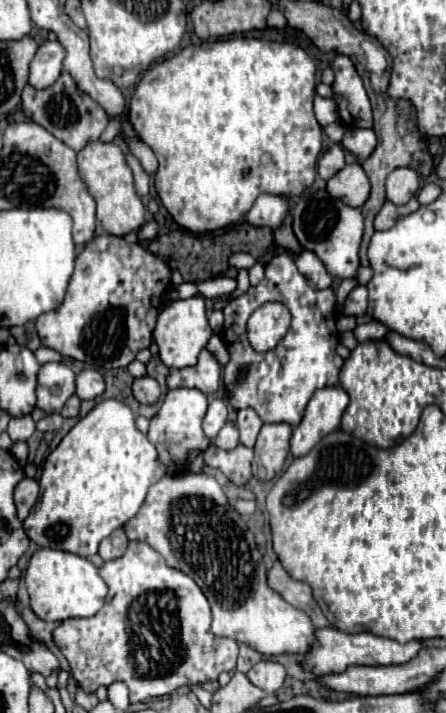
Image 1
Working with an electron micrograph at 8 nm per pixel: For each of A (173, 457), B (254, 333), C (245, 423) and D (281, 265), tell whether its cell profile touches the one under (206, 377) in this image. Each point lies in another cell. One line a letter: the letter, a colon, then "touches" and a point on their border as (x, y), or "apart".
A: touches (190, 388)
B: apart
C: apart
D: touches (222, 376)

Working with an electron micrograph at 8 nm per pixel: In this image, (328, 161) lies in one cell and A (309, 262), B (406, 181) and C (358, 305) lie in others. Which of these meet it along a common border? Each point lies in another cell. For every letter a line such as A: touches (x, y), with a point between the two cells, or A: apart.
A: apart
B: apart
C: apart

